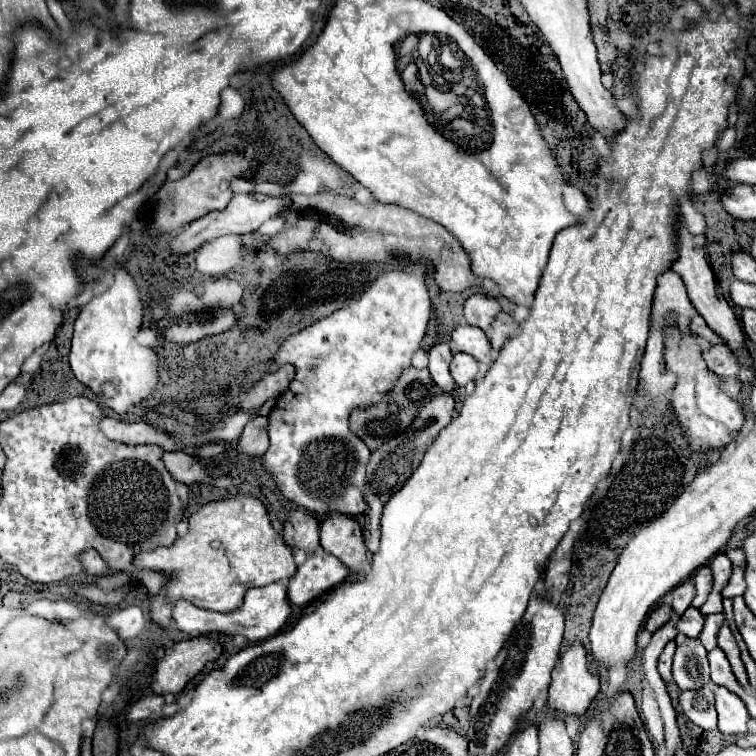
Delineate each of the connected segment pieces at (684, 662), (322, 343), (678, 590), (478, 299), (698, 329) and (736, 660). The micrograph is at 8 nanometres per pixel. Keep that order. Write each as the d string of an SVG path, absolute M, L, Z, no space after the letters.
M677 634L677 652L673 658L673 680L679 690L701 690L709 684L709 662L707 650L699 638L687 638Z
M415 264L403 270L391 270L381 274L359 300L335 310L323 320L307 326L305 330L291 334L277 350L267 372L277 372L281 366L295 366L295 376L287 390L281 392L271 408L269 420L269 450L261 456L265 472L271 476L277 490L299 508L307 510L315 518L327 514L359 516L367 504L363 500L365 466L369 462L369 448L351 432L349 416L353 410L365 410L373 406L391 386L395 386L399 374L411 366L411 356L419 350L431 316L431 300L425 286L425 266Z
M687 578L671 592L671 606L677 616L681 616L691 606L691 598L695 598L695 584L691 582L691 578Z
M473 294L463 304L463 314L467 324L477 326L481 330L489 330L491 322L499 312L501 312L499 300L487 294Z
M695 316L695 318L691 320L689 328L691 328L697 336L705 338L705 340L707 340L707 342L711 342L711 344L721 344L721 342L723 342L723 340L719 338L719 334L715 334L715 332L707 326L707 322L705 322L701 316Z
M727 624L721 626L717 642L719 642L719 648L721 648L721 650L725 652L725 656L727 656L729 664L731 664L731 670L733 670L733 674L735 674L735 678L737 678L737 682L747 690L747 688L749 688L749 682L747 682L747 674L745 674L745 670L743 670L743 662L741 662L741 658L739 658L739 646L737 646L737 642L735 642L735 638L733 638L733 634L731 634L731 630L729 630Z

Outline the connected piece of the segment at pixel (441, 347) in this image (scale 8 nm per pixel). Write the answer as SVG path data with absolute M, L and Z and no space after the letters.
M435 344L431 350L429 350L429 372L431 372L431 378L435 380L435 384L447 392L447 394L453 394L457 390L455 386L455 380L451 378L449 374L449 364L451 364L451 350L447 344Z

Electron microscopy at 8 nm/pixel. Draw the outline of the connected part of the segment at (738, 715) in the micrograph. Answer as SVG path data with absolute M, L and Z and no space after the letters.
M713 686L713 692L715 692L717 714L719 714L719 726L717 726L719 732L745 734L749 714L747 714L747 708L743 706L743 702L739 702L739 698L735 698L735 694L731 694L727 688Z

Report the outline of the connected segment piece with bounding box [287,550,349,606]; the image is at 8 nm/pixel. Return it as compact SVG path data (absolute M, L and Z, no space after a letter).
M317 550L307 556L307 560L297 568L295 576L287 584L289 604L305 606L315 596L335 588L345 580L349 570L325 550Z

